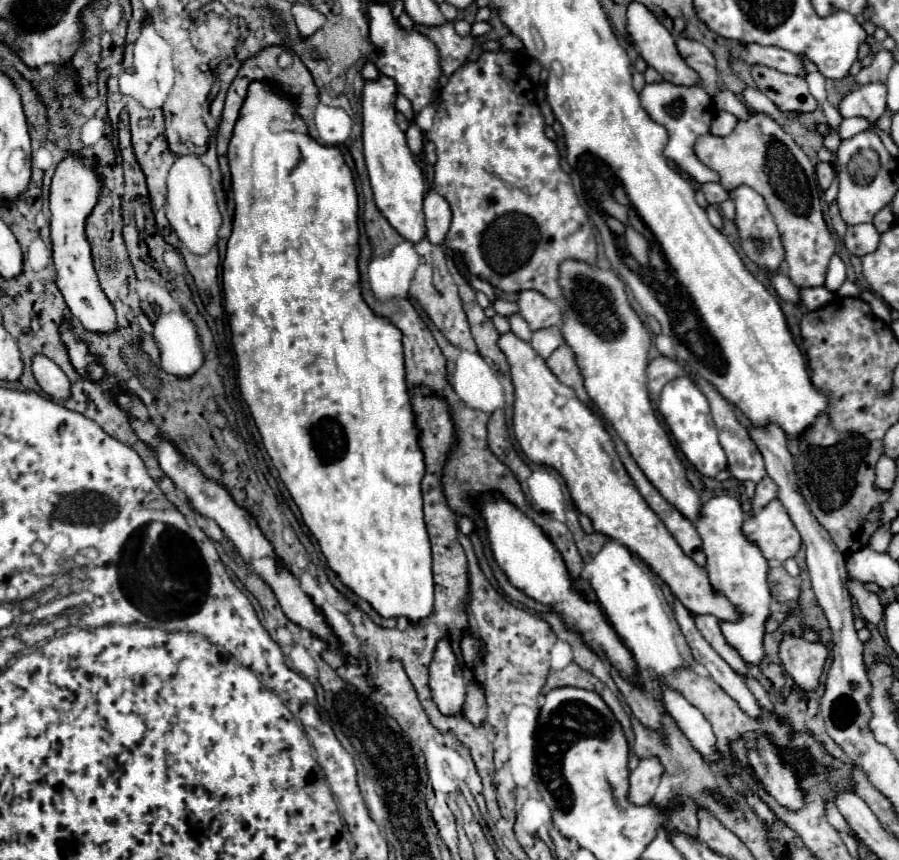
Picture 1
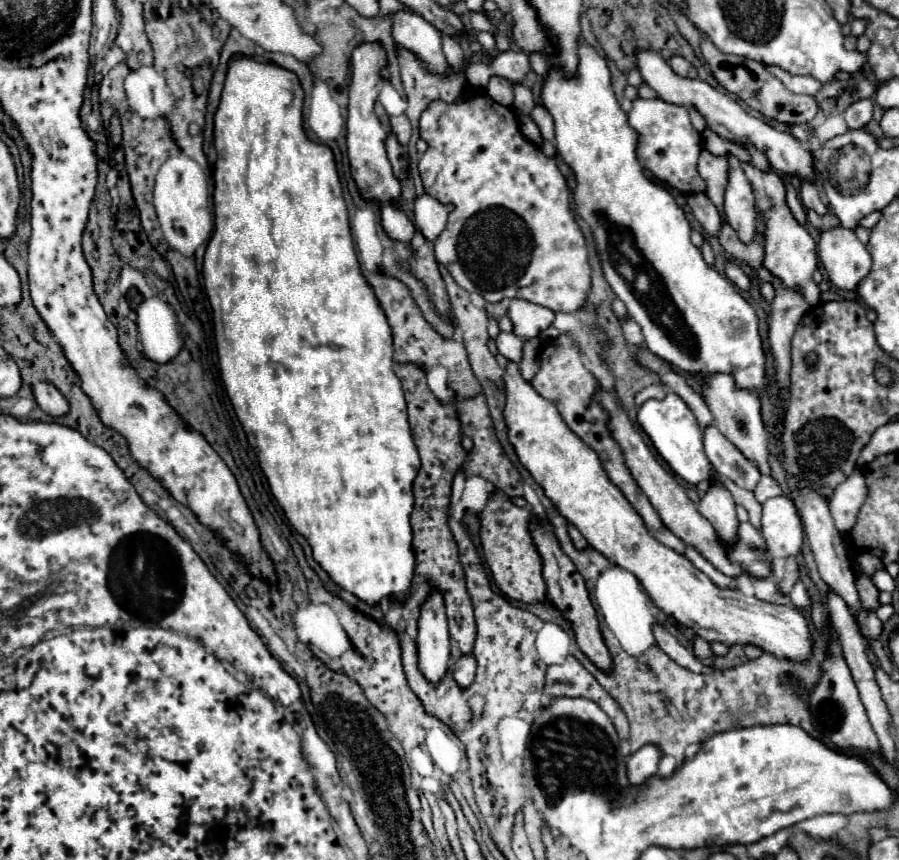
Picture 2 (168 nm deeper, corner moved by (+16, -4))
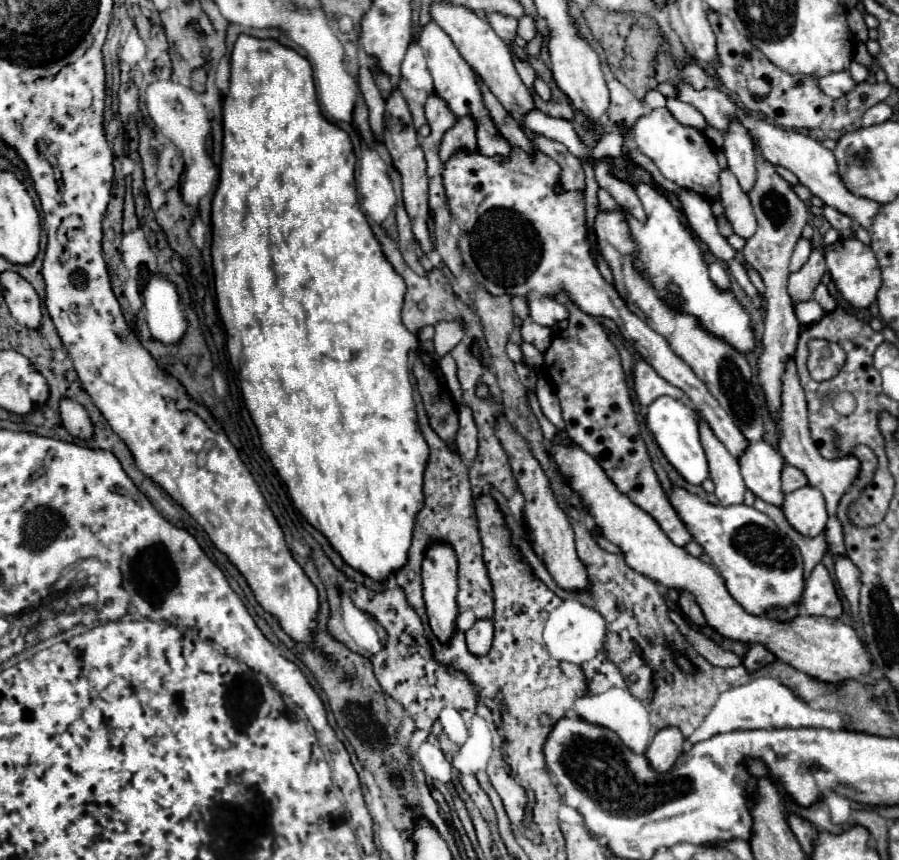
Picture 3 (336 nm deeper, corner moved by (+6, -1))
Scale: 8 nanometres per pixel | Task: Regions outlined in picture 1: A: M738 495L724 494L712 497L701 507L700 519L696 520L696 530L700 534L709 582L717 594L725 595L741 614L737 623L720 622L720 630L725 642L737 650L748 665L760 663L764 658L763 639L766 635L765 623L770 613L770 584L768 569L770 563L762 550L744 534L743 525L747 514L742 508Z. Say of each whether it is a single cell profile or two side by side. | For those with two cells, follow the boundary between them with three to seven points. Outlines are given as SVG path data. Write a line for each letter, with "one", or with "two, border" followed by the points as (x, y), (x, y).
A: one

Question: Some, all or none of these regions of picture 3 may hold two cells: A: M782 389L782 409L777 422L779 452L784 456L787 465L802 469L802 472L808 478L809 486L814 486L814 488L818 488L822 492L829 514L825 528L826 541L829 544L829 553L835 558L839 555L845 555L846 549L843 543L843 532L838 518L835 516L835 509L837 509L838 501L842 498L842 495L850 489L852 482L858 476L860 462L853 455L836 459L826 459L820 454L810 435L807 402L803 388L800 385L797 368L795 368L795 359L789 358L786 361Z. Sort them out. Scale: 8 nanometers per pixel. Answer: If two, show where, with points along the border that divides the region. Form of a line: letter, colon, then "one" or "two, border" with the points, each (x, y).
A: one

